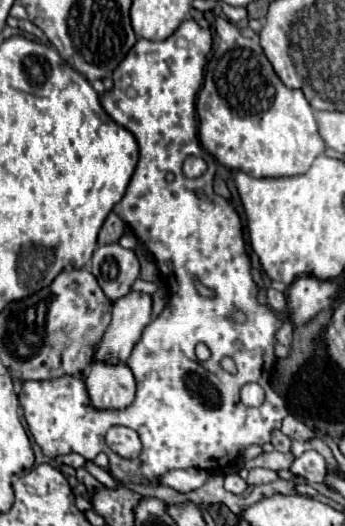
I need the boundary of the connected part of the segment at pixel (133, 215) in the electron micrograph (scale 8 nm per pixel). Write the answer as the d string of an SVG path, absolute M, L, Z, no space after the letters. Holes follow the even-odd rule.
M185 19L179 25L179 29L165 41L139 39L113 73L113 91L101 97L101 105L111 115L111 119L121 127L129 129L139 143L137 169L129 181L129 187L121 203L117 203L113 211L133 229L133 233L155 255L165 287L169 289L171 295L163 313L145 327L143 337L139 339L127 361L137 379L135 401L119 411L93 409L93 405L89 405L89 393L85 389L85 381L81 377L71 375L53 381L25 381L19 393L27 427L35 443L41 447L43 455L59 457L67 453L79 453L85 459L95 459L95 455L103 451L109 457L109 473L115 481L155 485L171 469L191 469L191 467L219 469L227 465L227 461L239 457L245 447L253 443L257 445L269 443L271 429L281 427L281 421L287 415L283 399L269 385L269 375L275 365L275 353L273 353L275 331L281 327L281 321L269 307L257 303L257 287L253 283L251 263L245 253L241 219L229 201L213 193L215 159L201 147L201 141L197 137L199 133L197 133L195 99L203 81L203 69L207 63L207 53L211 51L211 43L213 43L211 31L203 29L193 19ZM189 155L203 157L205 163L209 165L209 169L197 179L187 179L181 171L181 165ZM193 279L199 279L201 285L213 289L217 297L215 299L201 297L193 285ZM233 311L243 311L247 315L247 321L245 323L231 321L229 313ZM197 343L205 343L209 347L211 351L209 361L205 363L197 361L195 357ZM223 357L231 357L237 361L237 375L223 371L221 367ZM251 381L263 385L265 389L265 403L259 407L245 407L239 401L241 385ZM113 425L131 427L139 433L143 451L137 459L123 459L107 447L105 433Z

